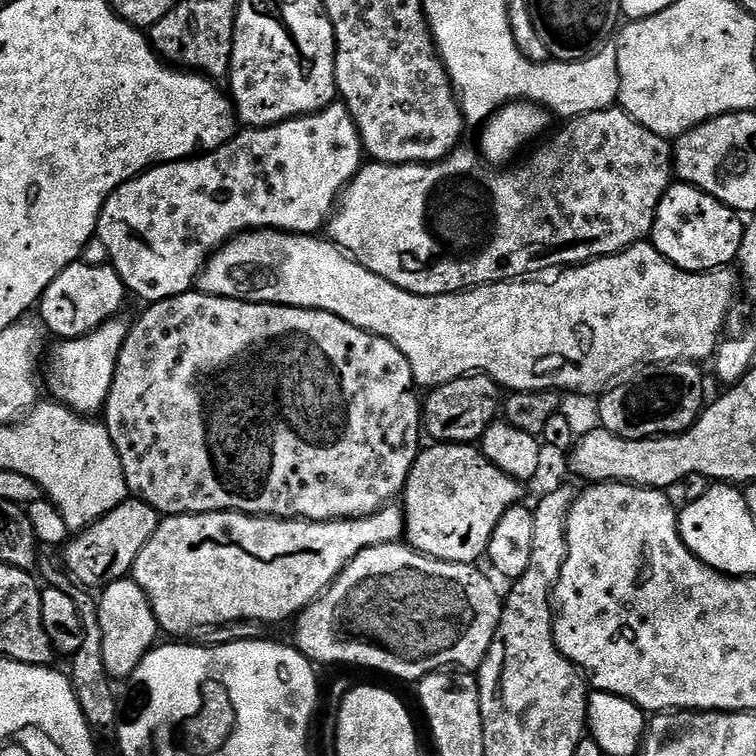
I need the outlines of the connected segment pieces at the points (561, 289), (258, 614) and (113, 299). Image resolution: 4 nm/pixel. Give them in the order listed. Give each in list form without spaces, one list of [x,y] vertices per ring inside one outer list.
[[[257,230],[254,232],[242,232],[238,236],[233,236],[227,244],[223,244],[216,252],[213,252],[208,258],[207,264],[204,269],[200,271],[198,277],[199,291],[205,292],[207,296],[221,296],[222,298],[234,298],[235,300],[245,300],[251,304],[281,304],[282,306],[290,306],[291,308],[309,308],[310,310],[322,310],[323,312],[329,312],[334,314],[338,318],[342,318],[346,322],[350,322],[350,326],[358,326],[358,330],[366,330],[370,334],[375,336],[381,336],[386,338],[394,346],[398,346],[398,350],[402,350],[402,354],[406,358],[406,362],[410,362],[410,370],[412,371],[412,379],[421,389],[431,390],[439,386],[439,384],[449,384],[452,380],[457,380],[460,376],[471,376],[473,374],[483,374],[496,381],[500,385],[501,389],[511,390],[512,392],[551,392],[555,390],[557,393],[595,393],[595,388],[604,390],[609,387],[613,382],[619,381],[625,374],[631,373],[633,370],[639,369],[645,364],[669,364],[670,362],[682,362],[683,360],[691,360],[693,362],[708,362],[715,357],[716,348],[719,346],[722,339],[722,333],[725,331],[724,323],[728,320],[728,311],[732,308],[732,299],[736,296],[736,280],[731,276],[731,271],[728,268],[718,268],[714,272],[683,272],[675,268],[666,258],[662,258],[658,254],[658,250],[652,247],[648,242],[637,242],[632,247],[622,250],[618,254],[613,256],[607,256],[606,258],[598,258],[597,260],[591,260],[585,264],[578,264],[570,268],[563,270],[556,270],[551,273],[547,278],[525,278],[523,280],[514,280],[511,282],[505,282],[502,284],[484,284],[480,288],[469,288],[466,292],[451,292],[448,296],[419,296],[418,294],[410,294],[406,290],[402,290],[386,282],[384,278],[378,274],[374,274],[370,270],[366,270],[359,262],[352,259],[347,252],[336,247],[332,243],[331,239],[323,238],[316,234],[301,234],[298,232],[278,232],[275,230]]]
[[[385,506],[379,512],[363,516],[357,520],[327,520],[326,523],[313,520],[281,520],[279,518],[265,518],[263,516],[245,516],[242,512],[198,512],[191,516],[164,516],[160,521],[158,530],[142,546],[138,558],[132,566],[131,579],[143,592],[152,608],[153,615],[161,633],[169,632],[169,637],[184,638],[187,632],[199,633],[201,630],[218,628],[225,624],[238,624],[241,622],[255,622],[261,626],[276,624],[279,620],[291,621],[293,617],[303,610],[308,604],[315,602],[326,589],[336,581],[336,575],[347,566],[362,550],[382,546],[383,544],[397,543],[404,534],[404,513],[399,507]]]
[[[77,262],[66,266],[42,294],[38,305],[39,323],[60,340],[77,340],[94,329],[101,328],[107,320],[121,315],[126,289],[115,268],[104,264]]]

